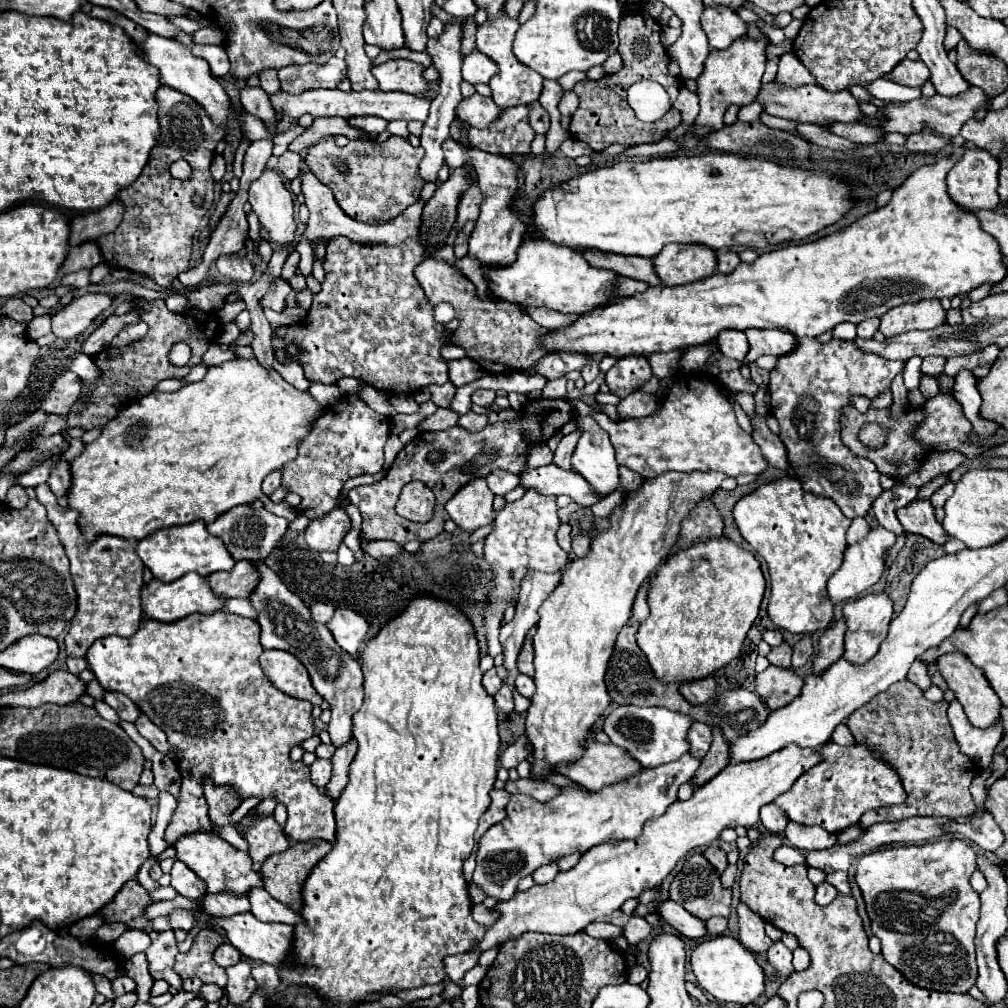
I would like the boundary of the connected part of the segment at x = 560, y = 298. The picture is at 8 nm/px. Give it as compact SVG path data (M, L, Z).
M525 239L517 251L515 263L487 271L489 291L501 301L511 301L523 307L547 307L559 313L587 313L595 307L615 301L617 275L607 269L595 269L579 249L559 247L547 241Z

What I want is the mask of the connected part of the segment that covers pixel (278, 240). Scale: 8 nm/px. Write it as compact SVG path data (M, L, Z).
M265 169L249 189L249 203L261 227L265 227L269 239L279 247L293 245L295 239L297 223L293 219L293 199L295 195L283 185L273 169Z

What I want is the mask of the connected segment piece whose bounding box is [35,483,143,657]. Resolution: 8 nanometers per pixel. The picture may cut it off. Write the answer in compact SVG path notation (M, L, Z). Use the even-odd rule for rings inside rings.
M47 483L37 485L35 489L37 499L45 505L47 517L57 529L57 535L71 561L73 587L77 591L77 613L71 619L71 627L65 637L67 655L85 657L93 641L113 633L129 637L135 635L141 623L139 589L143 585L143 563L135 553L135 545L129 539L119 539L115 535L101 535L93 541L87 541L79 527L79 513L69 507L61 507Z

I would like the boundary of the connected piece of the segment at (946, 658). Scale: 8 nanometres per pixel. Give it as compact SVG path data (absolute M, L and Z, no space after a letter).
M959 651L943 655L937 669L947 681L949 689L955 693L957 701L963 705L963 711L973 727L989 727L999 717L999 697L987 679L983 679L983 671L979 671L979 667L975 667L967 655L959 655Z

